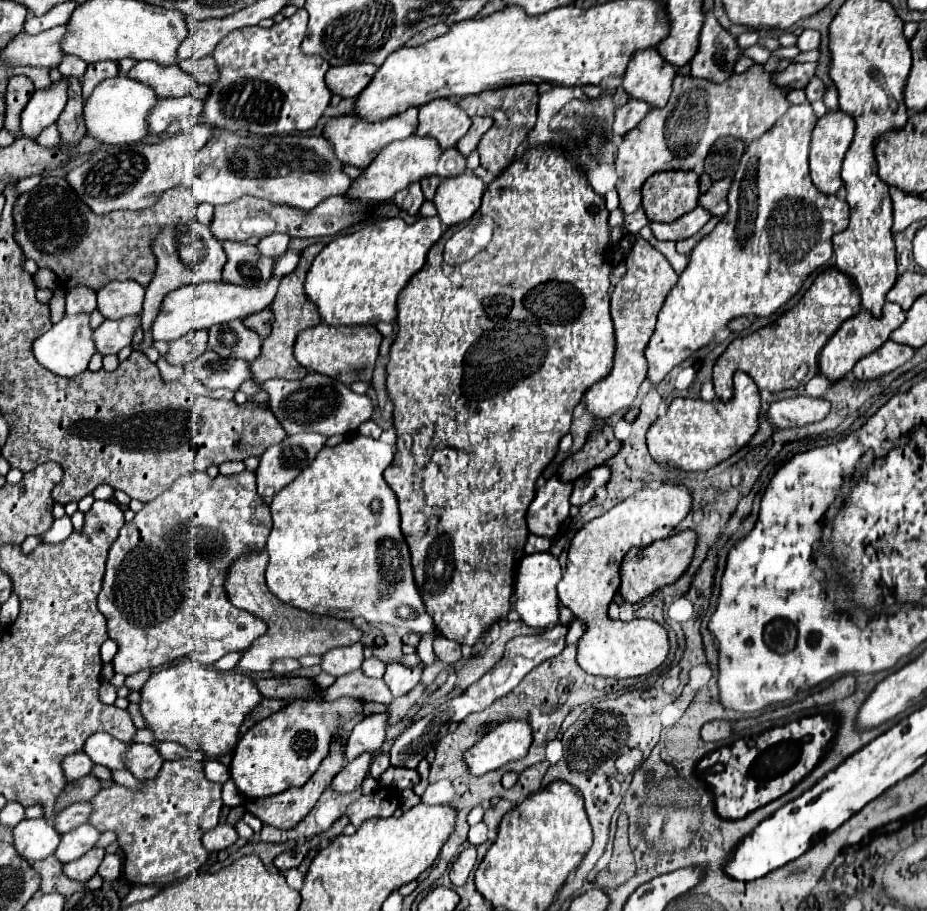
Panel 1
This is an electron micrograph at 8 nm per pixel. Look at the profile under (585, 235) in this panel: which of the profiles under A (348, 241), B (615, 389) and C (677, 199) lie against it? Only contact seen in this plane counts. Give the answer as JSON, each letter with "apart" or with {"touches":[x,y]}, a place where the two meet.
{"A":{"touches":[416,273]},"B":{"touches":[614,345]},"C":"apart"}

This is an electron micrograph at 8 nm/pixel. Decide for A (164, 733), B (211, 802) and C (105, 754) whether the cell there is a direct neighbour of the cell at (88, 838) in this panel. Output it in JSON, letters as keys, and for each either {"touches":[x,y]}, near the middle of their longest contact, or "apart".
{"A":"apart","B":{"touches":[94,827]},"C":"apart"}

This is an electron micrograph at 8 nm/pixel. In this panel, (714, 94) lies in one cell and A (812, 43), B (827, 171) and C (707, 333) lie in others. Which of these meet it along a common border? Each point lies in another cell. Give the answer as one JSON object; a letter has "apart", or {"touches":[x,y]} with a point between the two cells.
{"A":"apart","B":"apart","C":{"touches":[770,127]}}

